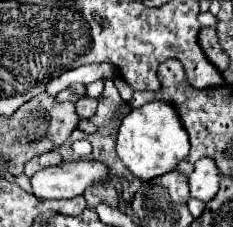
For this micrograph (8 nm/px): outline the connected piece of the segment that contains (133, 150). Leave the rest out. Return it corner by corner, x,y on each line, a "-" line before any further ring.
166,102
144,104
132,110
122,120
116,140
116,154
122,160
122,164
132,172
132,176
142,182
172,172
188,152
190,152
188,134
184,126
180,126
176,110
172,110
172,106
168,106

